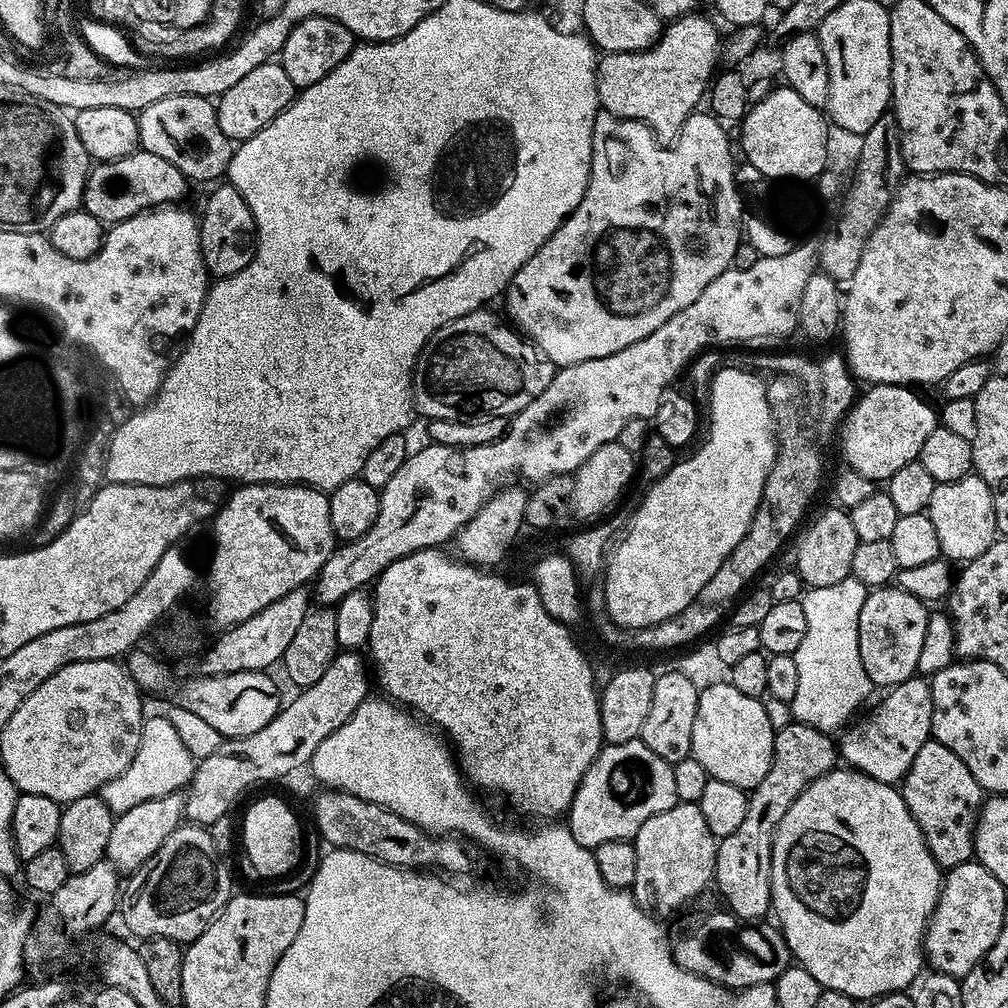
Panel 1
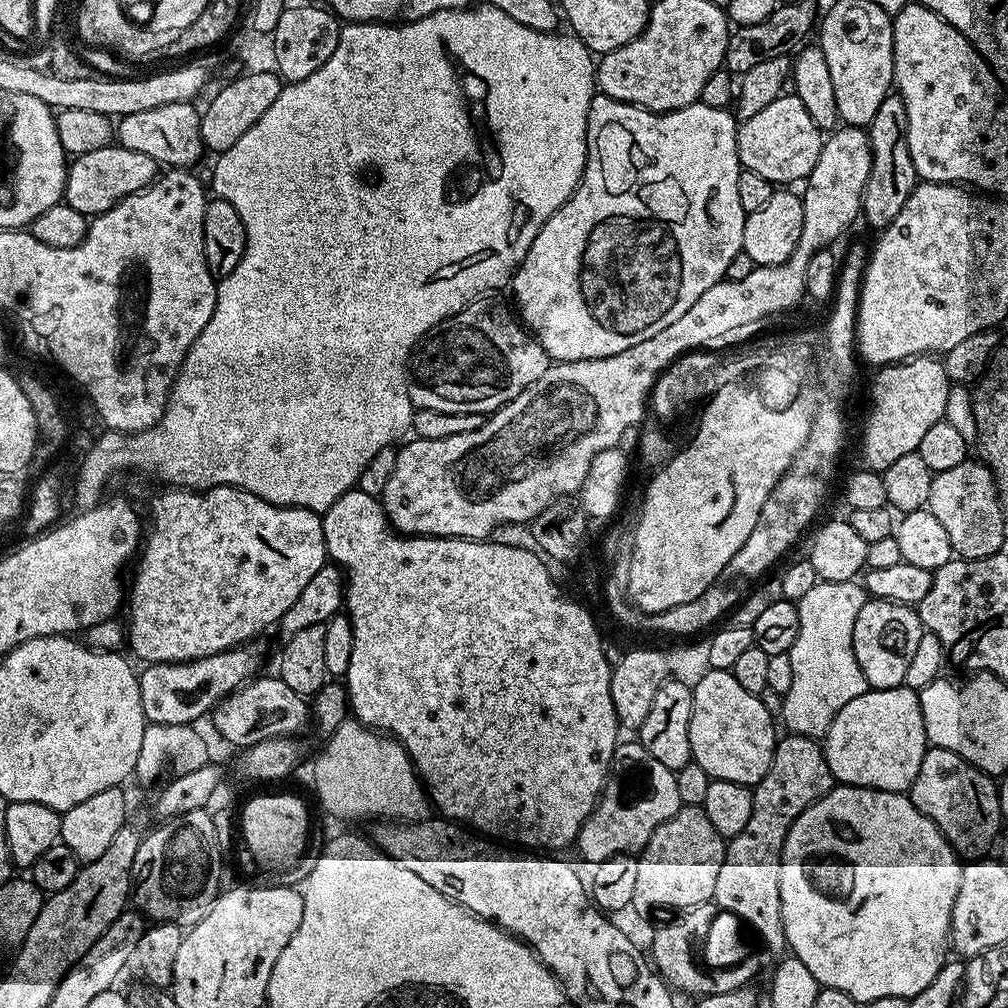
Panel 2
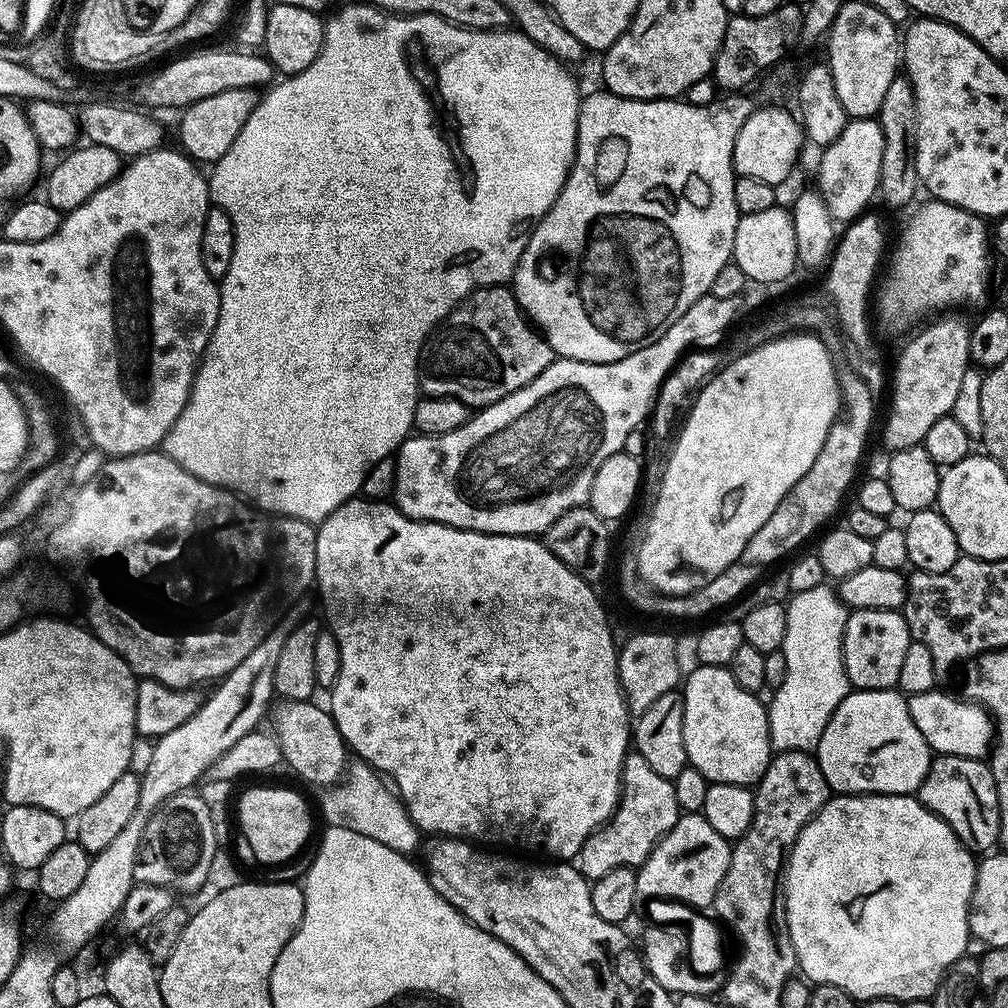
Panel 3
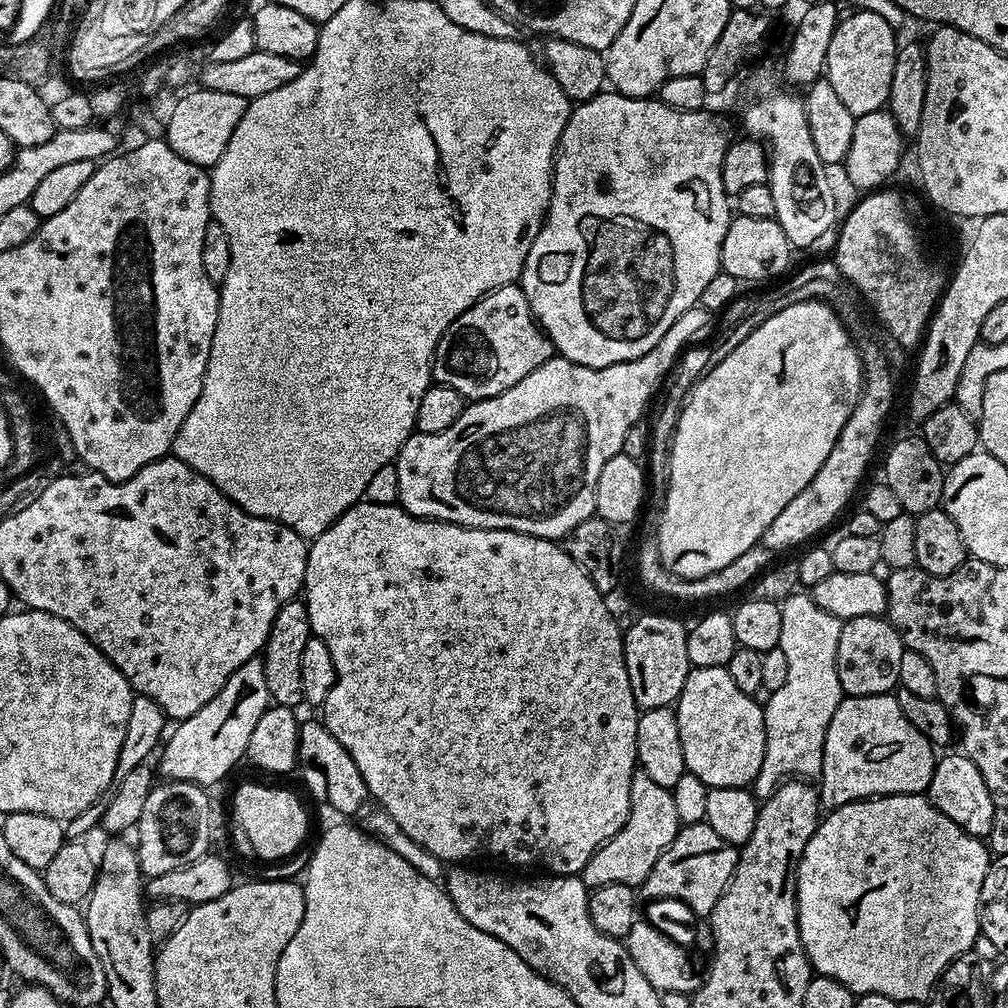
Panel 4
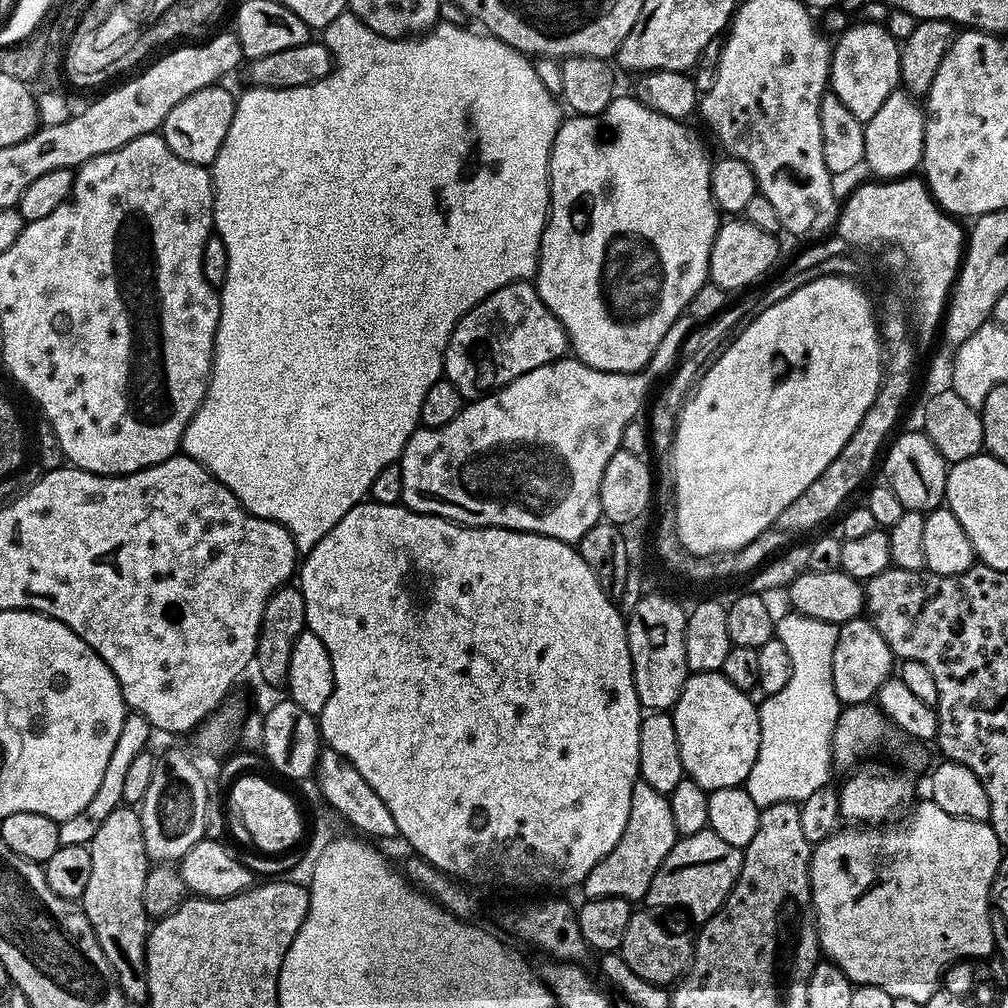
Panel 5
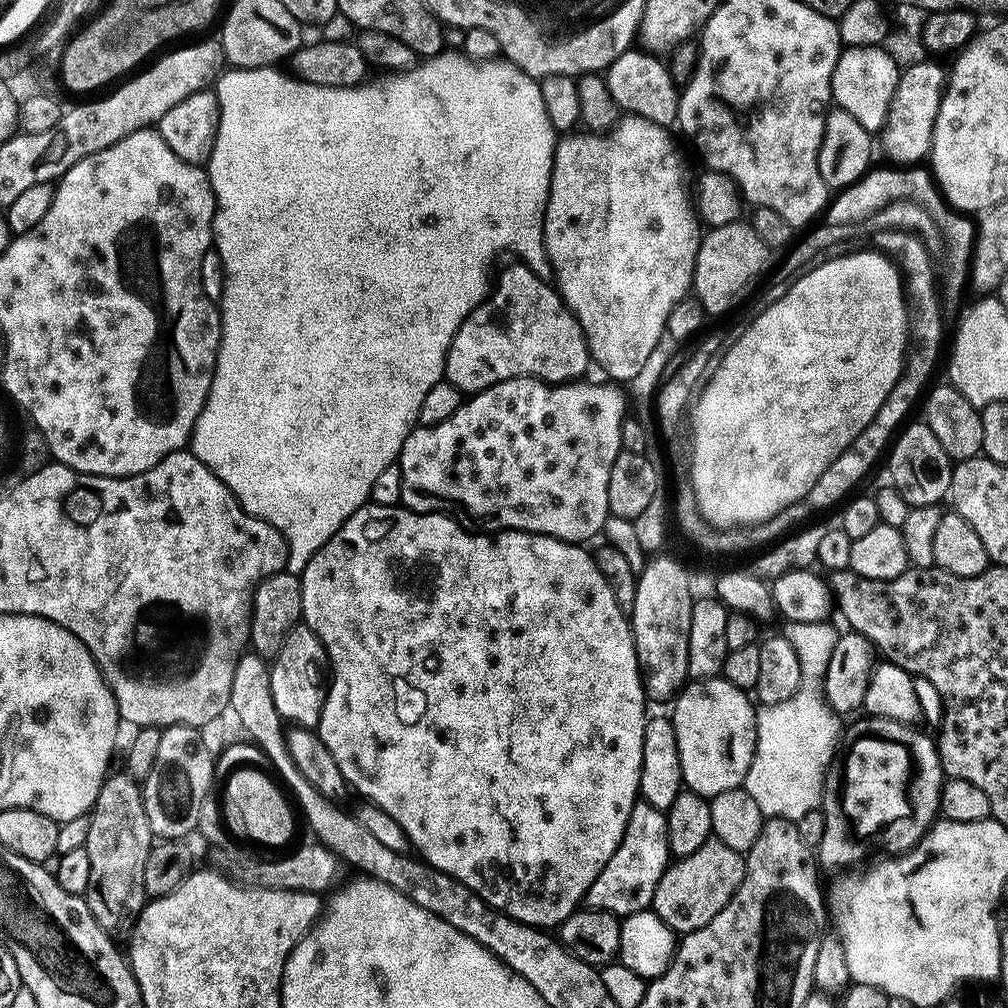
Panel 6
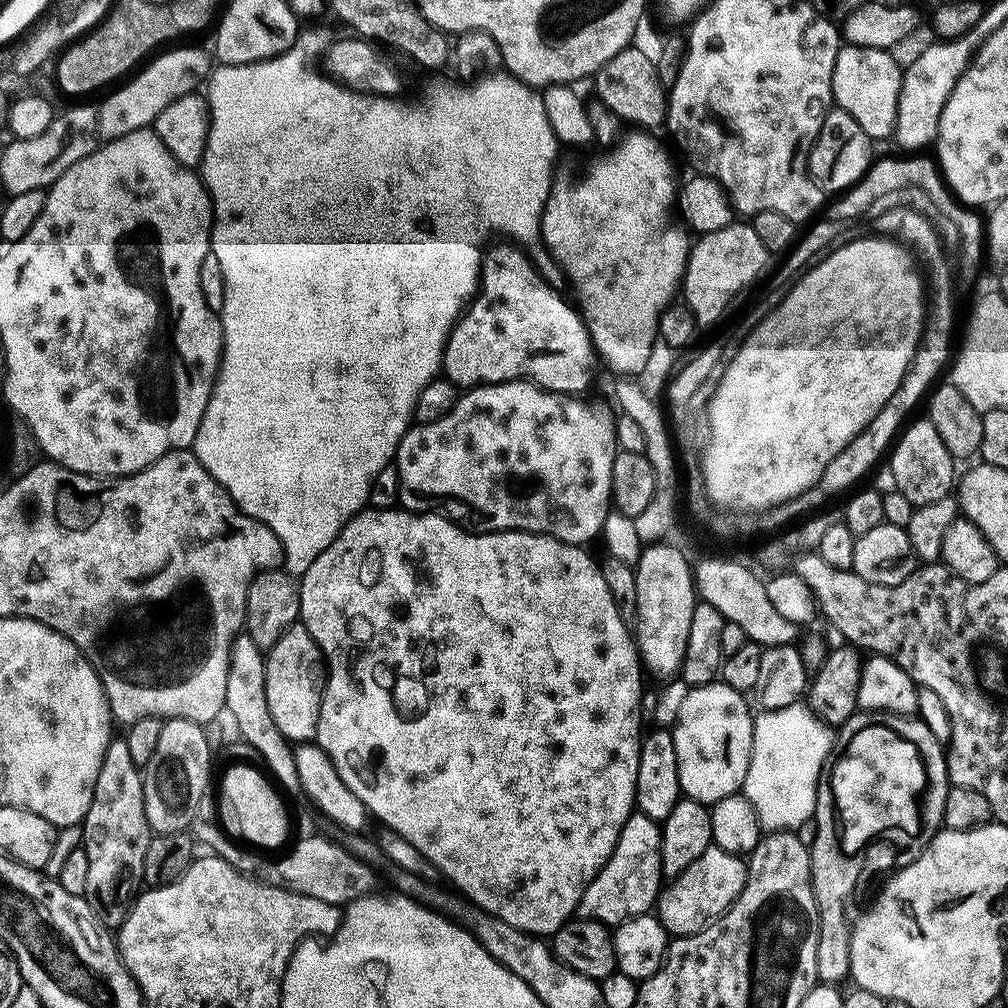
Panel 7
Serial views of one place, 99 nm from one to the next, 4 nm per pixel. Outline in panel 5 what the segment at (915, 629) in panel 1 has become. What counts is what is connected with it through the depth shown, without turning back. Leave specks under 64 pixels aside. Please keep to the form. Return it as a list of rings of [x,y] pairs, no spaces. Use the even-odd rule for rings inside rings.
[[[867,618],[847,620],[845,624],[839,625],[839,629],[832,663],[834,694],[838,694],[841,705],[844,706],[869,703],[879,692],[880,687],[893,675],[894,657],[890,646],[886,646],[886,638],[878,634],[872,621]]]

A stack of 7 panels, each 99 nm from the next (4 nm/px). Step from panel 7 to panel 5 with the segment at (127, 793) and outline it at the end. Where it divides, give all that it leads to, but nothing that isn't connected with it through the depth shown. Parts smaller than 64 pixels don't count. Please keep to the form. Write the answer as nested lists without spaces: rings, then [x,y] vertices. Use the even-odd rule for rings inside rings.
[[[121,806],[98,826],[90,850],[90,882],[82,897],[82,907],[106,962],[114,970],[120,983],[122,994],[133,1005],[143,1005],[148,999],[148,979],[146,978],[146,958],[144,951],[148,945],[150,917],[142,902],[142,886],[146,886],[146,874],[150,867],[146,842],[142,834],[139,811],[132,806]]]

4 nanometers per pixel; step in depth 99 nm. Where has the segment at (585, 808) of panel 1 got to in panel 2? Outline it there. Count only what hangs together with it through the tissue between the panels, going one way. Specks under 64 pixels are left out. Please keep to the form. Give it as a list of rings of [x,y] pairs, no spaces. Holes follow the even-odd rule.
[[[638,742],[617,743],[612,760],[608,763],[604,791],[600,793],[600,799],[596,801],[596,808],[588,816],[588,821],[580,827],[574,848],[592,866],[602,863],[606,858],[639,854],[648,845],[656,827],[674,818],[681,806],[675,772],[662,766],[662,762],[658,762],[658,758],[654,758],[654,754],[650,754],[650,750]]]

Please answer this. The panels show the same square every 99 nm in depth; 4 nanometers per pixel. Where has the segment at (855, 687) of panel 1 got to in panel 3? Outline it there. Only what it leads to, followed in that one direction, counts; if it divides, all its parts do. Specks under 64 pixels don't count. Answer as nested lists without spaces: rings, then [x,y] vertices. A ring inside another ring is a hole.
[[[823,583],[814,586],[814,590],[797,592],[786,604],[786,638],[782,649],[786,658],[786,678],[782,686],[771,693],[772,704],[767,705],[768,736],[772,739],[776,752],[815,753],[831,715],[850,691],[844,665],[844,627],[848,621],[849,609],[844,607],[837,589],[828,587],[827,583]]]

